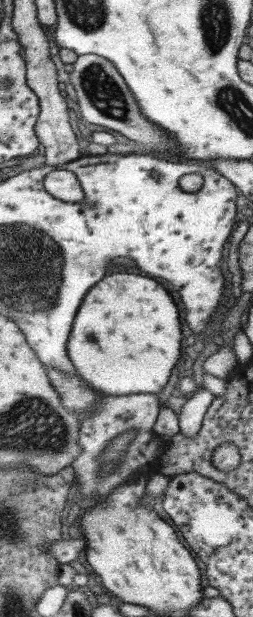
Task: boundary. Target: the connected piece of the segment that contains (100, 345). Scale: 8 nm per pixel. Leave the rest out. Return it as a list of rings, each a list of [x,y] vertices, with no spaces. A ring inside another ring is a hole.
[[[118,272],[108,276],[84,300],[67,349],[85,382],[109,395],[160,394],[182,354],[178,304],[156,280]]]

